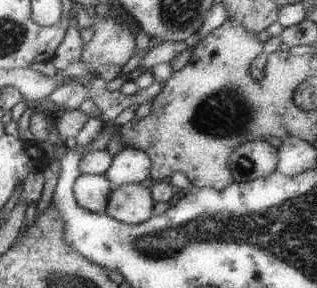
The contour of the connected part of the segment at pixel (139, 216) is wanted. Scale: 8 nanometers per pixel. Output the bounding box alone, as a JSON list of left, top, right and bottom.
[104,182,154,225]

